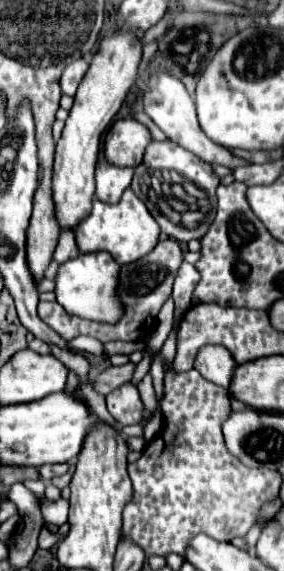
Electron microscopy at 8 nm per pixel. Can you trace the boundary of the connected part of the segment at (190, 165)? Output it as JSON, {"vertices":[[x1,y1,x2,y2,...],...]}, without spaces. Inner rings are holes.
{"vertices":[[152,142,146,150,146,156,140,166,134,168,134,178,130,188,136,192,140,200,146,202,150,214,158,222,160,230,178,240,178,242,190,242,194,238,200,238,206,234,206,228,210,228,216,212,216,188,218,188,218,176,214,174,212,166,202,162,196,154,190,150,174,144,174,142],[152,182,184,182,184,202,174,198,168,192,162,192,160,188,154,188,158,184]]}

